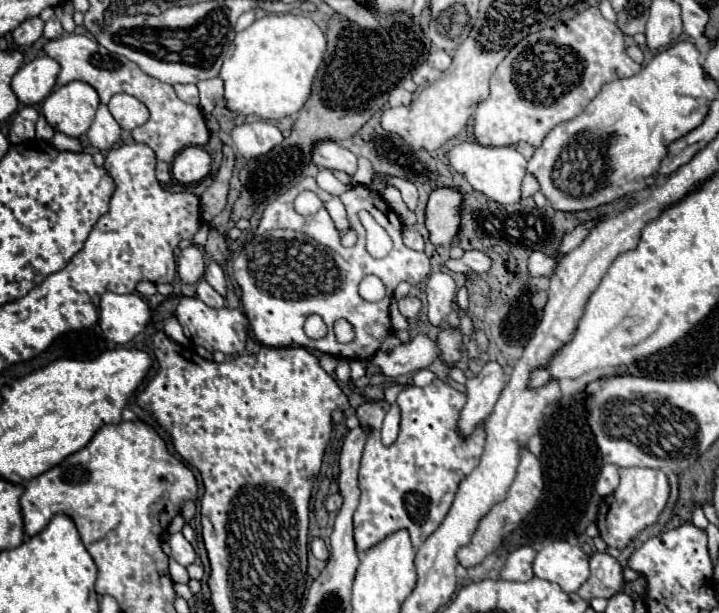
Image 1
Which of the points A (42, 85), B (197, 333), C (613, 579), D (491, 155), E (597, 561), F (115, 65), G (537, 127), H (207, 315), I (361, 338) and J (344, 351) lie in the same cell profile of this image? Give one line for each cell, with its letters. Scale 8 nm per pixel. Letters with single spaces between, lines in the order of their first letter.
A
B H
C E
D
F
G
I J

